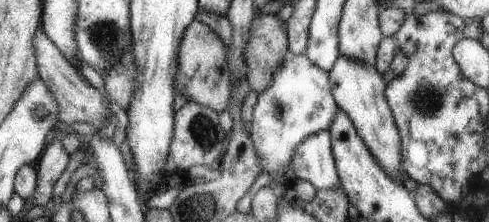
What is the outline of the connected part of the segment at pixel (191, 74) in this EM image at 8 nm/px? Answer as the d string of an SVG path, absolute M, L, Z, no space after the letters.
M194 19L181 36L179 51L176 53L176 75L174 92L200 106L217 113L227 109L230 103L230 71L223 43L204 22Z

